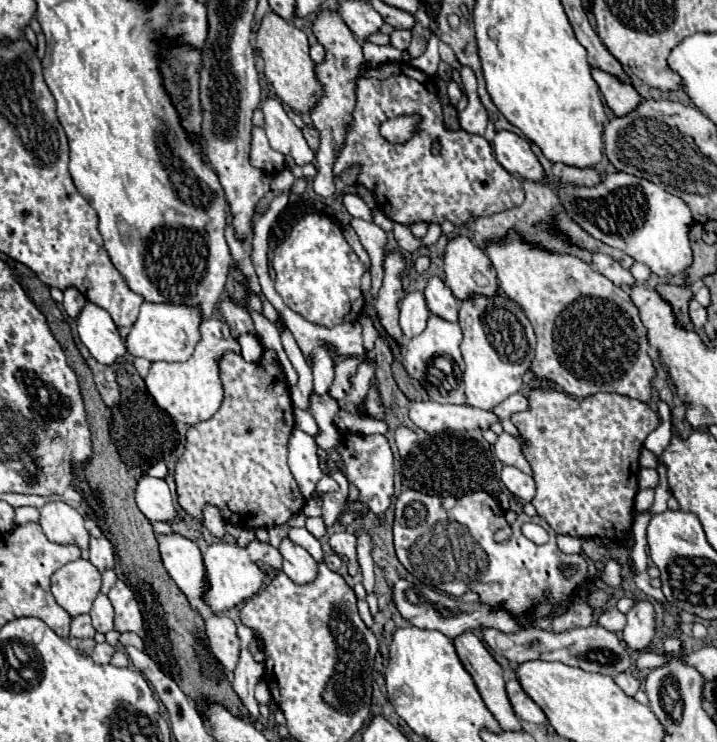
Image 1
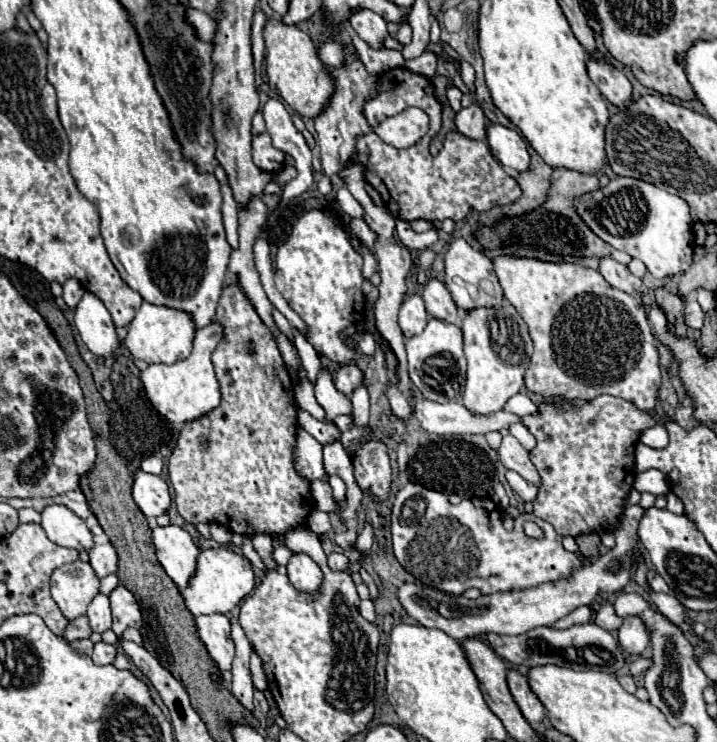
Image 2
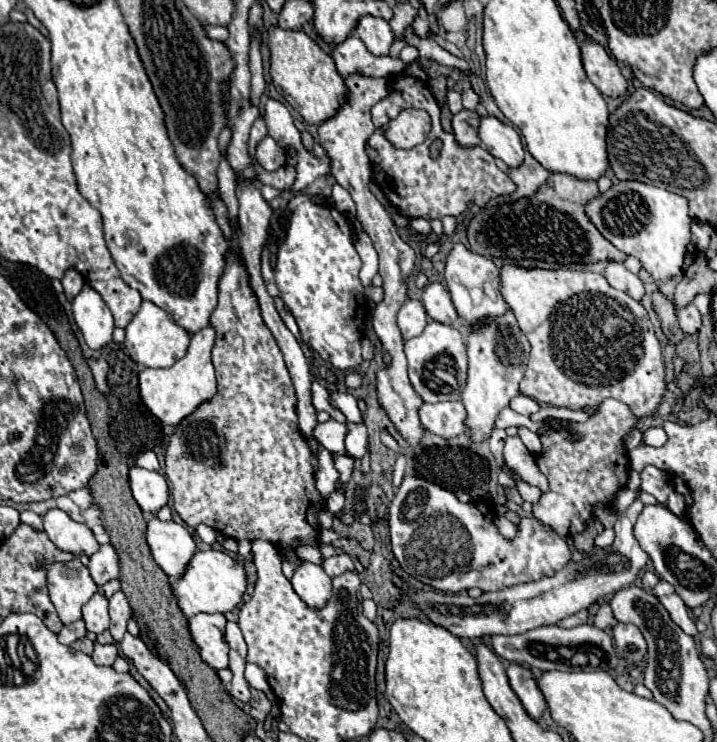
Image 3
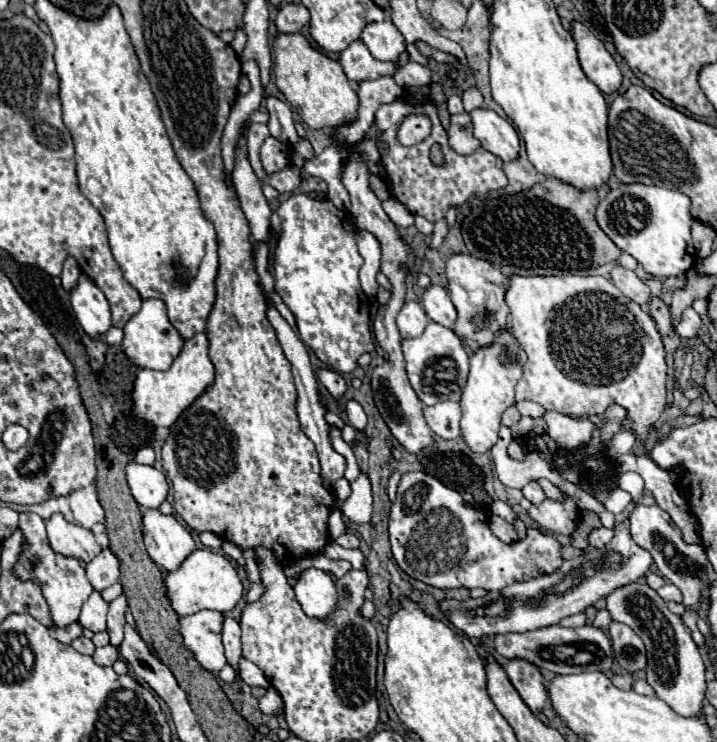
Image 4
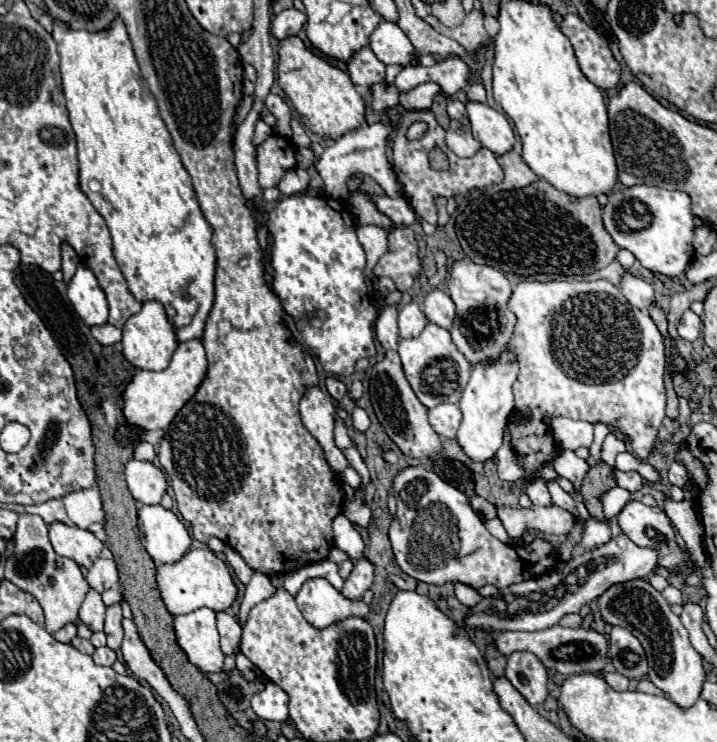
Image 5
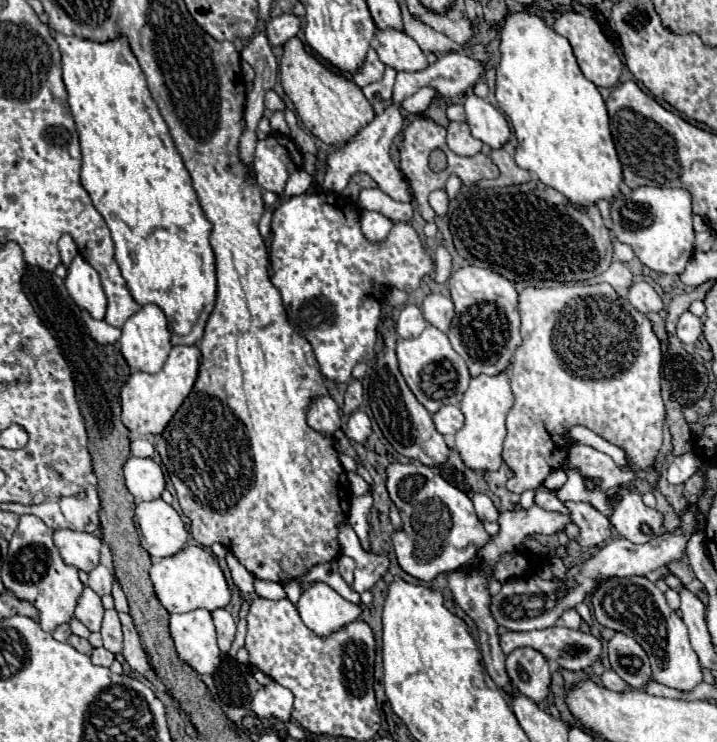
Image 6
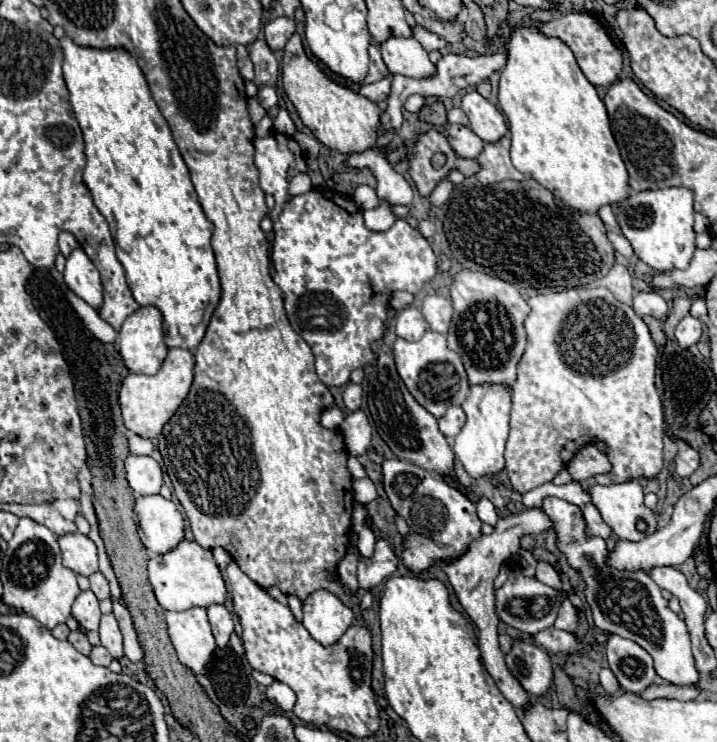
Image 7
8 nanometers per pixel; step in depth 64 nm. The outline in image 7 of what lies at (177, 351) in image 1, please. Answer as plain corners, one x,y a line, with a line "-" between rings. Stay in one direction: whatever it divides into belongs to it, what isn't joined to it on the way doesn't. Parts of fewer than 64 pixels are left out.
154,306
138,308
120,330
120,356
130,372
154,374
162,366
168,348
162,336
162,314

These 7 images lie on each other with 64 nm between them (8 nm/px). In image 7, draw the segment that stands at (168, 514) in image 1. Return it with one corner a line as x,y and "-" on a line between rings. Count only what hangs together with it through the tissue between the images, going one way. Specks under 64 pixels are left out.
130,454
126,458
126,476
128,476
130,488
136,494
148,496
148,494
158,494
160,492
160,486
162,486
162,468
150,456

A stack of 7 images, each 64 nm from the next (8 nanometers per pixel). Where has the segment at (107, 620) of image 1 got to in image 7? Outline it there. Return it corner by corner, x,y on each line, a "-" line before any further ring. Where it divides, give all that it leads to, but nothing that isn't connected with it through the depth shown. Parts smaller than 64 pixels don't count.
86,590
80,592
78,598
72,604
72,616
80,622
82,628
86,630
98,630
98,622
100,622
100,608
98,608
98,600
94,596
94,592

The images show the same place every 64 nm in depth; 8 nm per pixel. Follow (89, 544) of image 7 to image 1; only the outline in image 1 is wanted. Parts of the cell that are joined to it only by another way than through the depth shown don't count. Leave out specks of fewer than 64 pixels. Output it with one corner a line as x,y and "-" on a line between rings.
50,502
42,506
40,526
50,542
88,548
90,534
84,528
84,518
64,502

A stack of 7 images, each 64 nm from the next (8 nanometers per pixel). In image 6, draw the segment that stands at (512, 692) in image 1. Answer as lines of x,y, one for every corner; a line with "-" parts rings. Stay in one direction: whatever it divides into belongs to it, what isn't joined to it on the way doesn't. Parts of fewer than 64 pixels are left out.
516,648
506,656
506,670
514,688
534,702
542,702
550,690
548,660
534,648

